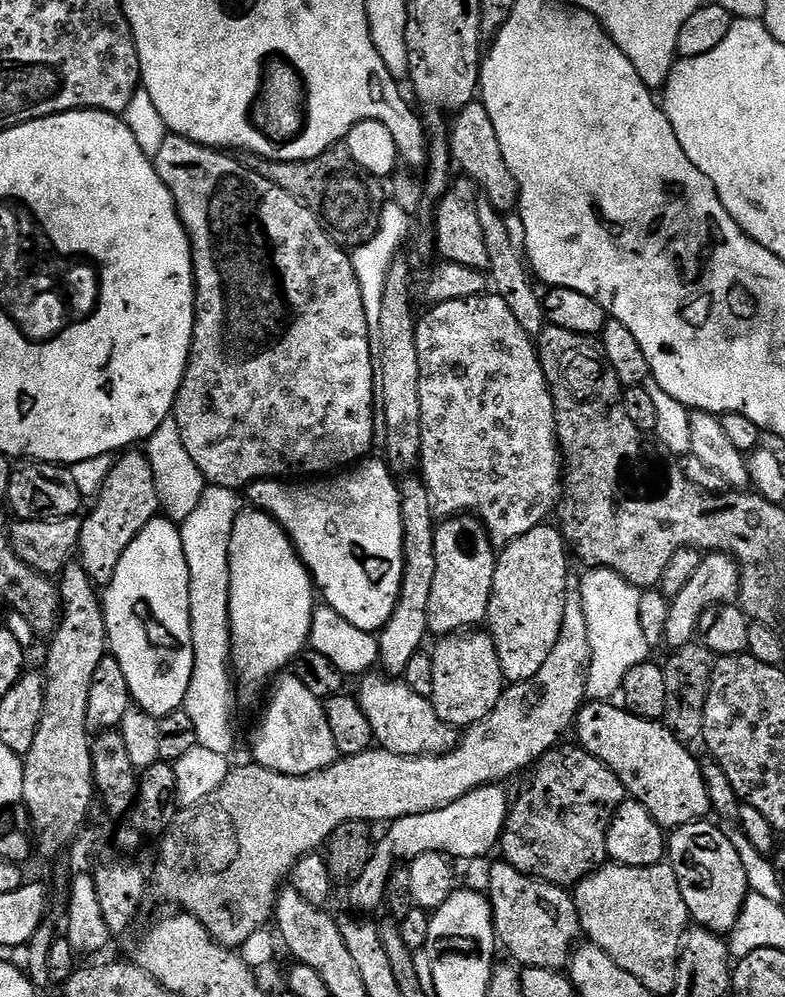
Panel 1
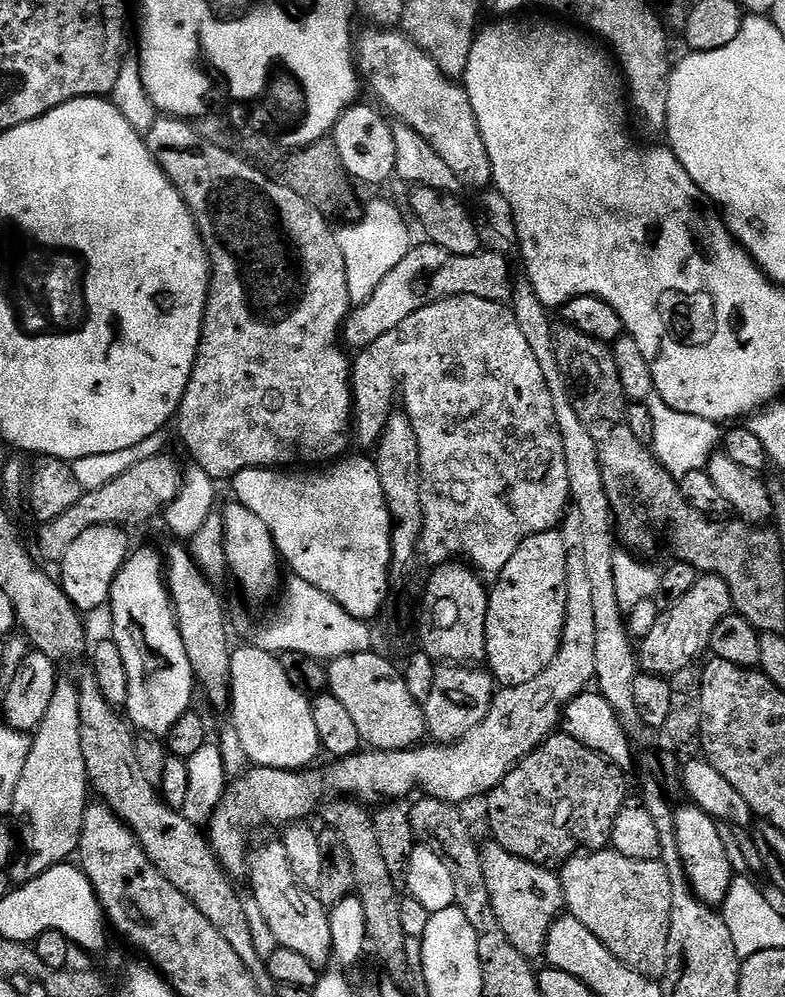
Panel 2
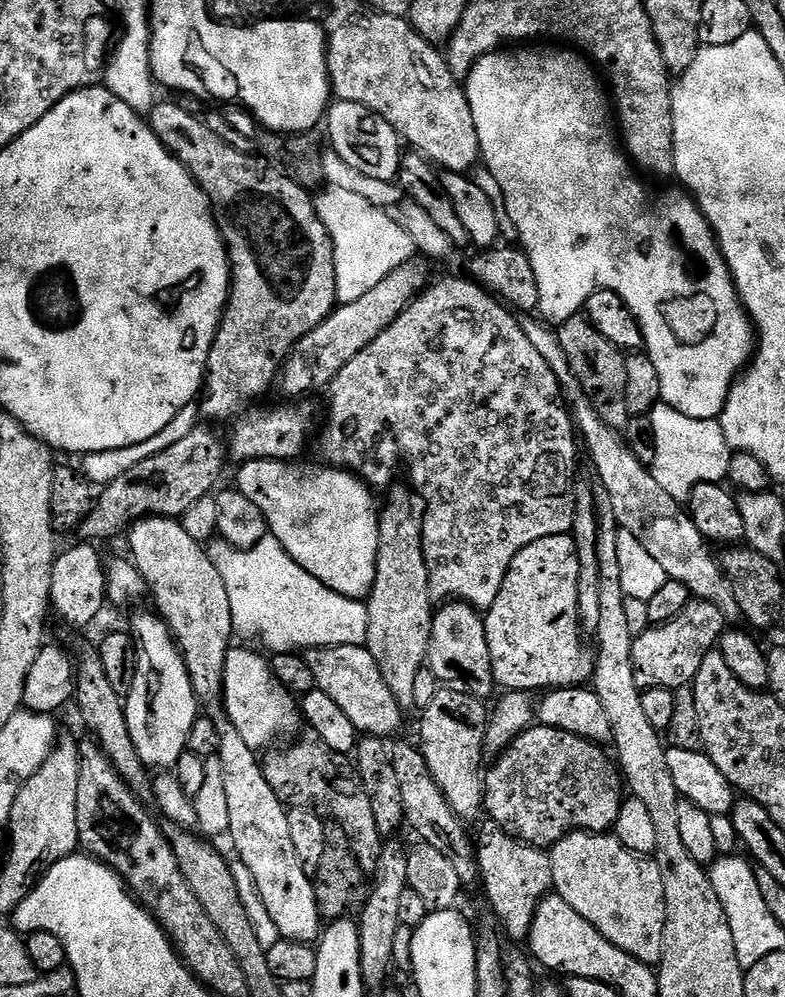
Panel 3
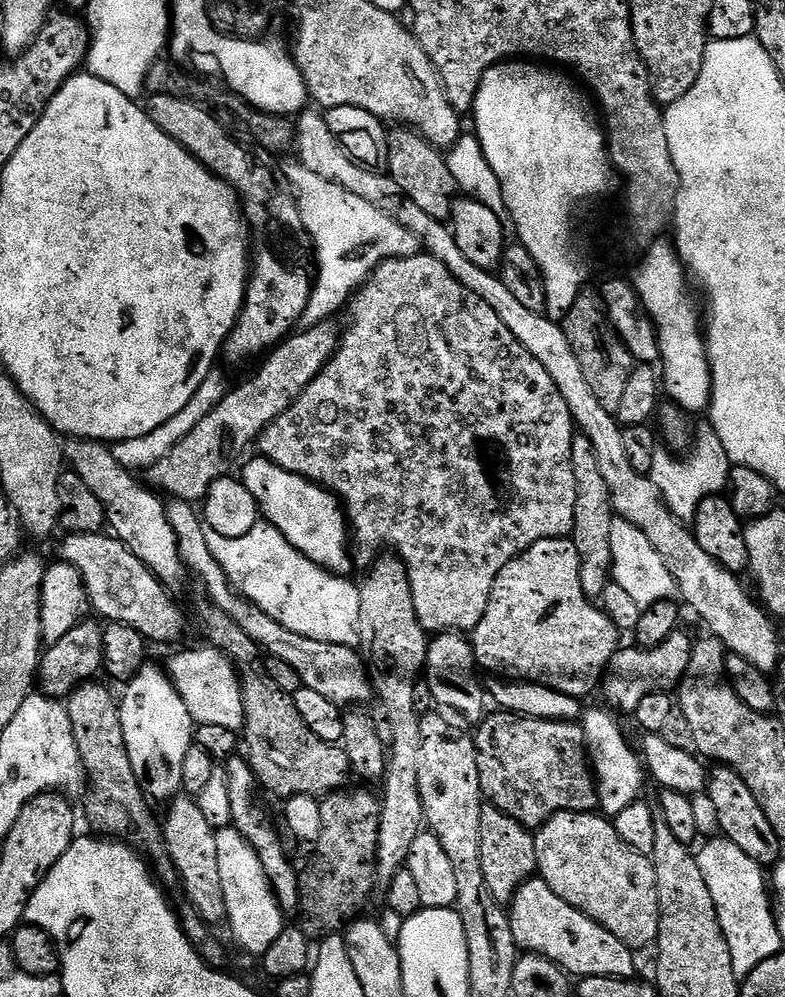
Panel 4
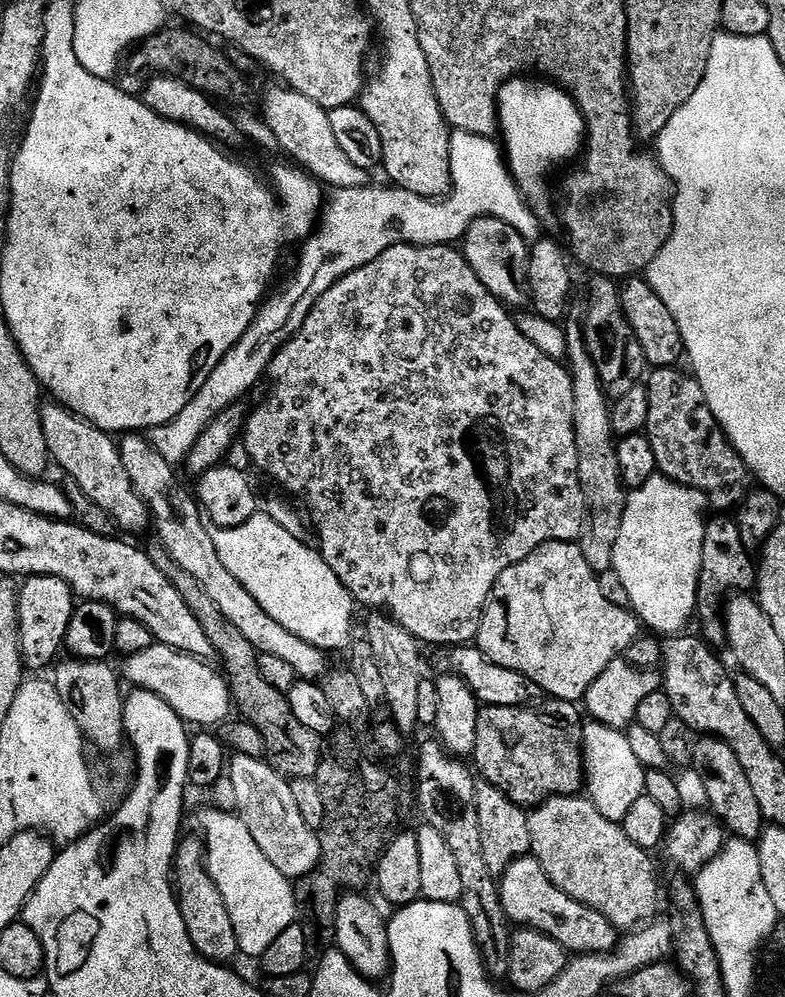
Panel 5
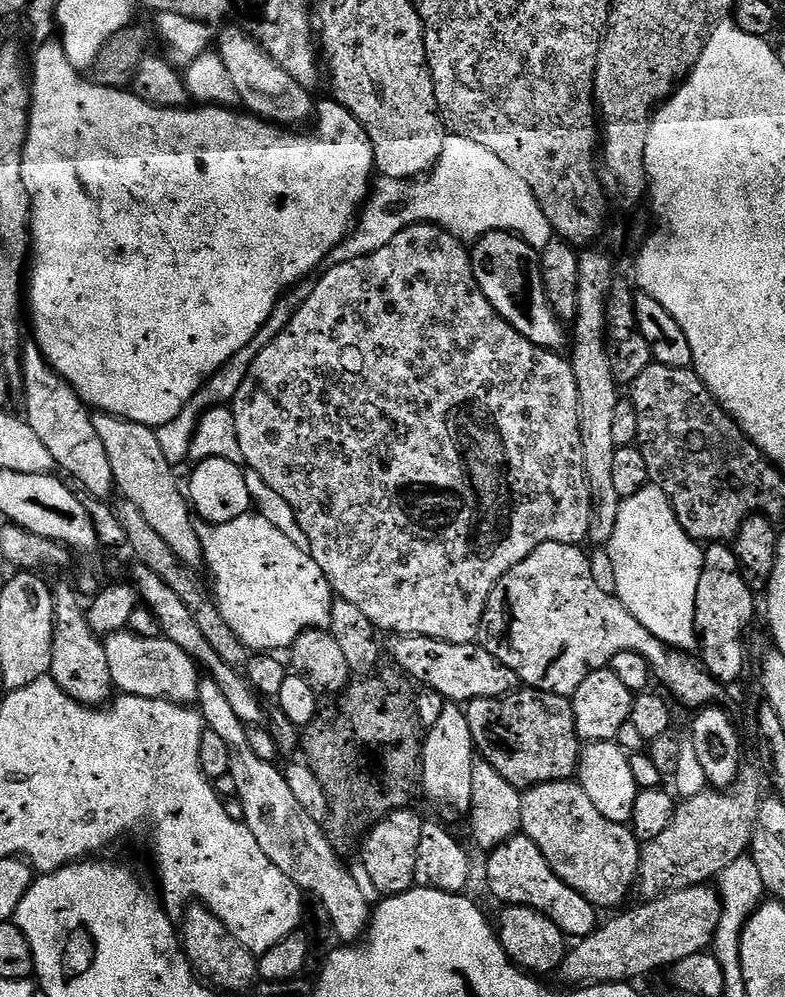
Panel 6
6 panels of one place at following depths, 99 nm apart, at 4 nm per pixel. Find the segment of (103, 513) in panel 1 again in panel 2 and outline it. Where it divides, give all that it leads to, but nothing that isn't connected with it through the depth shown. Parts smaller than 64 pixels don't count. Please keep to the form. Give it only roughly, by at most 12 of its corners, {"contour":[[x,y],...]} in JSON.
{"contour":[[119,525],[88,527],[60,561],[82,614],[109,603],[132,550]]}

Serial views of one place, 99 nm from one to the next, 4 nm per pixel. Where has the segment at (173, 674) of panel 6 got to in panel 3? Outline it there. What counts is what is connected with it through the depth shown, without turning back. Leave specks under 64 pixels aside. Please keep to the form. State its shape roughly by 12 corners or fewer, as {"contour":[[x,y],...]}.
{"contour":[[229,647],[223,706],[246,746],[301,727],[297,697],[251,647]]}

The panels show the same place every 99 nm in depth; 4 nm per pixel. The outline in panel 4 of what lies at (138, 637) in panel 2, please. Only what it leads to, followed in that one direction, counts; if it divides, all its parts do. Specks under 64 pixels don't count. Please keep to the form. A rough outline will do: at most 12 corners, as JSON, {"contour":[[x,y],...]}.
{"contour":[[167,671],[119,701],[130,766],[153,801],[181,795],[194,721]]}

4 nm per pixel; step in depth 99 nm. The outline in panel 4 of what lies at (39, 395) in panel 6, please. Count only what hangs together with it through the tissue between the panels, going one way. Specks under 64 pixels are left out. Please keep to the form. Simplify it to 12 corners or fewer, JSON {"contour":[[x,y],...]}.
{"contour":[[72,438],[67,467],[111,535],[165,588],[190,573],[165,501],[103,443]]}

